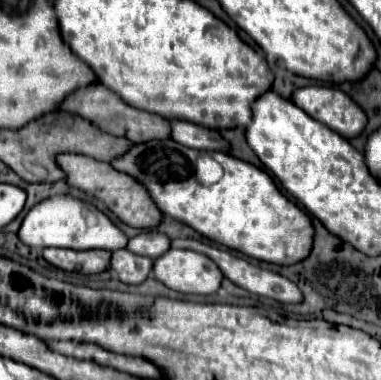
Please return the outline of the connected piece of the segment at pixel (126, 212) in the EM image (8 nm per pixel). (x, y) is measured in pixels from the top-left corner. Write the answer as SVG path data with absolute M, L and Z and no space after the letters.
M69 153L59 155L57 163L67 173L67 183L69 185L79 187L79 189L87 191L89 195L95 195L97 199L101 199L129 227L153 229L161 223L163 213L159 211L159 207L155 205L155 201L151 199L147 189L141 183L137 183L131 175L125 175L125 173L113 169L109 163L97 161L97 159L87 157L87 155L69 155Z

